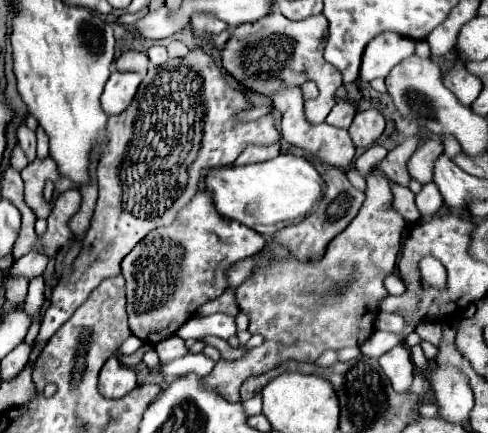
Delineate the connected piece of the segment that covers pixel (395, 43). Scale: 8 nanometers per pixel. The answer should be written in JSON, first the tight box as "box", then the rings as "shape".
{"box":[360,33,414,81],"shape":[[[380,33],[374,37],[362,57],[360,67],[360,79],[372,81],[376,77],[386,77],[394,65],[398,65],[402,59],[410,57],[414,53],[414,41],[404,39],[398,33]]]}

